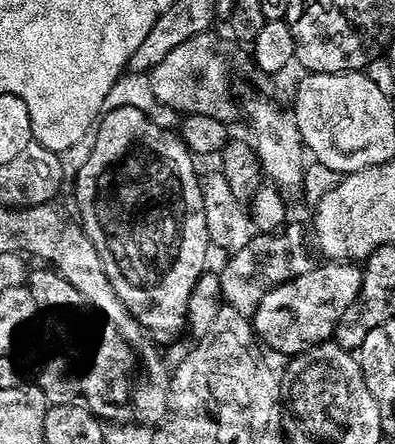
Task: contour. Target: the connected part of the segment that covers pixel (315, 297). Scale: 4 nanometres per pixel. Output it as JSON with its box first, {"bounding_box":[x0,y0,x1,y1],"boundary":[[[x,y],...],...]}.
{"bounding_box":[251,263,361,358],"boundary":[[[318,263],[309,272],[277,285],[263,296],[251,315],[253,331],[270,353],[278,352],[284,358],[295,357],[333,340],[333,328],[339,318],[343,318],[347,306],[355,302],[360,285],[361,268],[356,263]]]}

